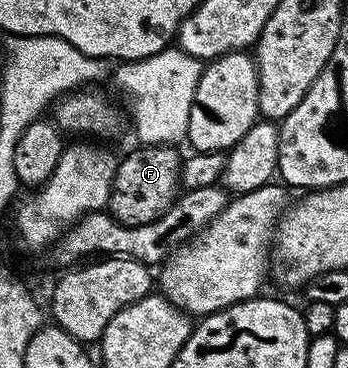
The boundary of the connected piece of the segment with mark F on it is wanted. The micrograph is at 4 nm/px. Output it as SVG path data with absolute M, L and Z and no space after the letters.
M168 145L137 147L117 162L110 188L108 212L126 226L152 223L173 203L180 192L180 156Z

